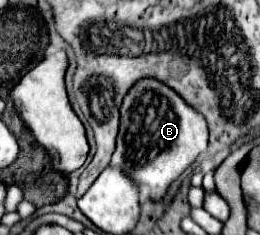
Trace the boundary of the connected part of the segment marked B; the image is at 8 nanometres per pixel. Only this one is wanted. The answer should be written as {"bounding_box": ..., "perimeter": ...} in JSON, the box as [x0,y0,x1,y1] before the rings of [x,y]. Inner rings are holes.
{"bounding_box":[111,79,205,201],"perimeter":[[[141,79],[127,93],[121,105],[121,127],[111,163],[139,185],[143,199],[161,201],[169,191],[171,183],[181,177],[181,173],[189,165],[193,165],[193,161],[205,149],[205,117],[189,107],[173,89],[155,79]]]}

